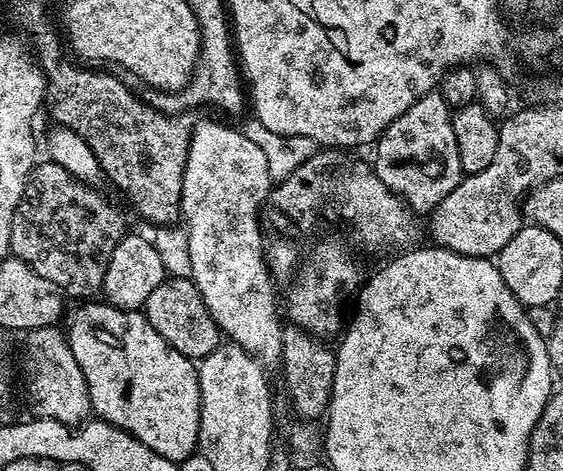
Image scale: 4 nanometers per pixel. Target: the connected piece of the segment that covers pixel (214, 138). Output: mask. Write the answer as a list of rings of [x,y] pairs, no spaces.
[[[209,119],[203,121],[198,120],[194,124],[191,149],[188,151],[187,169],[184,170],[183,197],[181,198],[182,218],[185,232],[188,237],[188,248],[191,252],[192,273],[190,278],[199,289],[204,304],[208,307],[208,312],[211,313],[212,319],[215,320],[216,325],[220,328],[222,334],[228,338],[232,344],[236,344],[240,348],[243,348],[244,351],[260,360],[260,362],[267,367],[270,367],[269,365],[276,366],[280,362],[282,345],[285,343],[282,339],[282,333],[285,327],[283,322],[281,323],[277,313],[275,291],[270,286],[271,281],[273,282],[273,277],[268,268],[268,262],[265,256],[265,240],[263,241],[261,229],[259,227],[259,211],[261,207],[263,209],[264,203],[268,200],[269,192],[272,190],[272,187],[273,182],[270,177],[267,159],[265,154],[263,154],[263,150],[255,145],[250,139],[247,139],[247,137],[243,135],[242,130],[239,130],[238,128],[233,129],[227,125]]]

